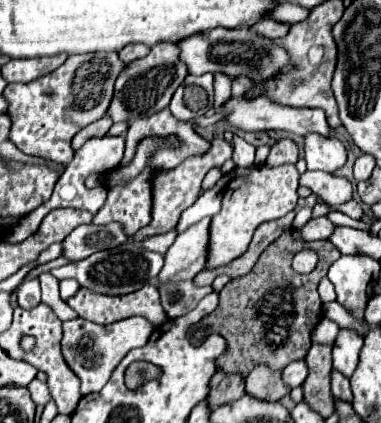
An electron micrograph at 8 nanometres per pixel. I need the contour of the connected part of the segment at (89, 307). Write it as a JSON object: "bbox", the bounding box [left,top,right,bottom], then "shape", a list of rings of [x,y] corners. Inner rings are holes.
{"bbox":[66,283,167,327],"shape":[[[146,283],[145,287],[141,287],[135,293],[119,296],[99,295],[81,287],[79,293],[73,295],[66,303],[78,312],[79,316],[99,325],[109,325],[133,315],[145,317],[155,327],[167,321],[167,315],[161,307],[159,291],[153,283]]]}

